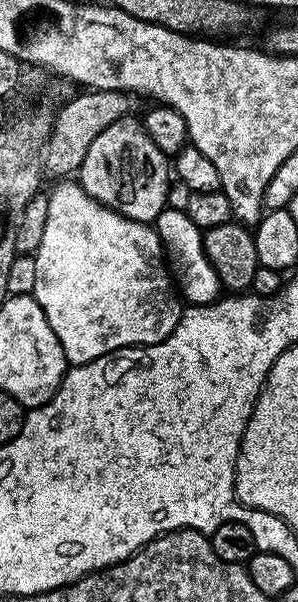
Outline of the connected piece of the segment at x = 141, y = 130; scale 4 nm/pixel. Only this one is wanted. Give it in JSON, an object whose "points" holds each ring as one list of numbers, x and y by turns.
{"points":[[129,115,112,122,112,126,108,126,108,130,104,130,104,134,100,134,92,146,88,146,88,154,80,169,82,189,106,208,141,224,150,224,159,215,156,231,162,239,166,263,181,299,190,306,213,304,224,287,205,253,203,229,198,228,181,207,166,208,162,212,166,195,170,192,172,168,168,157,146,133,145,123,141,119,134,119,133,115]]}

